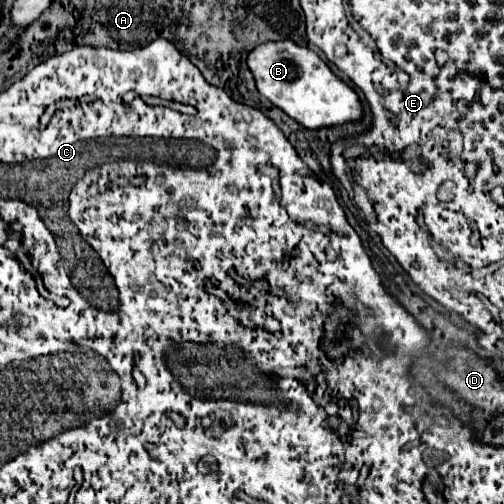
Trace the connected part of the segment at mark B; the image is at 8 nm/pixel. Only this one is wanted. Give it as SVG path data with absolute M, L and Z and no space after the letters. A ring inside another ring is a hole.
M289 39L269 41L249 53L247 65L255 77L259 93L305 129L317 131L337 127L343 123L355 123L363 117L363 107L357 93L341 81L315 51L307 47L301 47Z

